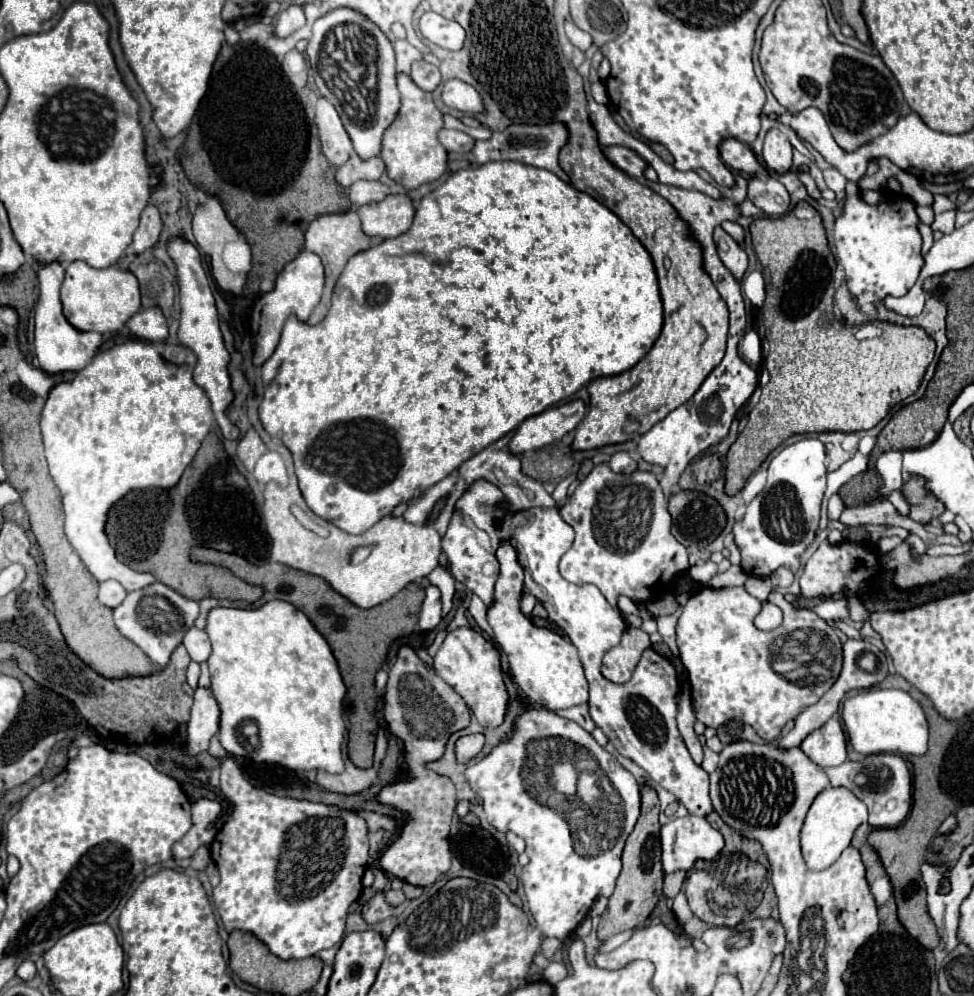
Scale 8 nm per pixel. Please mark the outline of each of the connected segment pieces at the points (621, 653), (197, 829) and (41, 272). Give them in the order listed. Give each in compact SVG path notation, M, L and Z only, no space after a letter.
M626 628L622 642L608 650L602 660L602 676L614 684L624 684L632 678L632 672L642 656L642 652L650 646L648 634L638 628Z
M198 800L191 805L192 828L188 834L178 840L172 848L174 858L190 858L202 844L210 845L215 838L215 831L212 830L212 824L218 816L218 806L220 802L214 800Z
M60 262L42 264L37 269L37 277L34 354L38 358L38 364L42 370L50 374L66 372L66 370L82 370L90 362L90 358L96 354L96 348L102 342L102 334L82 332L66 320L62 312L62 302L60 302L60 284L64 280L64 266Z

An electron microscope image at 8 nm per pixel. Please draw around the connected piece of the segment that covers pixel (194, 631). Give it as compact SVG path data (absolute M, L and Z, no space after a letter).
M196 626L188 628L186 634L184 634L184 646L190 654L192 660L196 662L204 662L208 660L210 656L210 640L208 640L208 634Z

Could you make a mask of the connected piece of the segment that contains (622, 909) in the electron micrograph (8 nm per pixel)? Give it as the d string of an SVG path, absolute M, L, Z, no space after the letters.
M642 784L640 800L642 800L640 818L638 818L632 834L626 840L626 848L622 854L622 872L618 876L616 890L610 896L608 908L602 914L600 924L598 924L600 940L606 940L612 934L618 934L622 930L630 930L630 928L638 926L644 918L650 916L650 912L654 910L654 906L662 894L664 872L662 872L662 864L660 864L660 822L658 822L660 800L658 800L656 790L648 784Z

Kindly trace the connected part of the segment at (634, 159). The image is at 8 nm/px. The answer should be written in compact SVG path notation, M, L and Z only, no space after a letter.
M608 146L608 148L604 148L604 154L612 164L616 164L626 174L644 174L644 170L648 168L646 160L638 152L634 152L632 148Z

